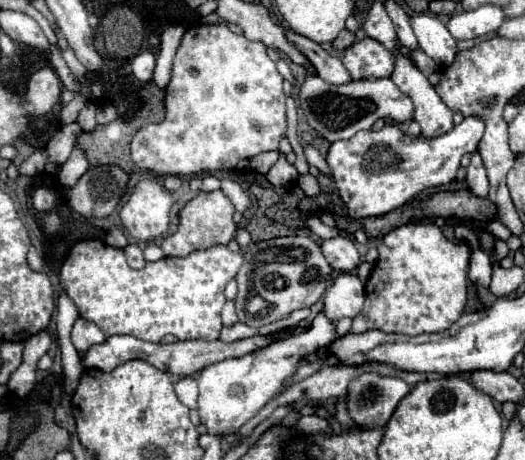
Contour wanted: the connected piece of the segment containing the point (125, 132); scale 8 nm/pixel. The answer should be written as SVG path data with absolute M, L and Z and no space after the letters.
M115 119L107 125L95 127L91 133L81 131L75 143L87 155L87 161L91 165L119 165L125 171L135 171L135 163L129 155L129 143L133 135L135 127L131 127L129 121Z

